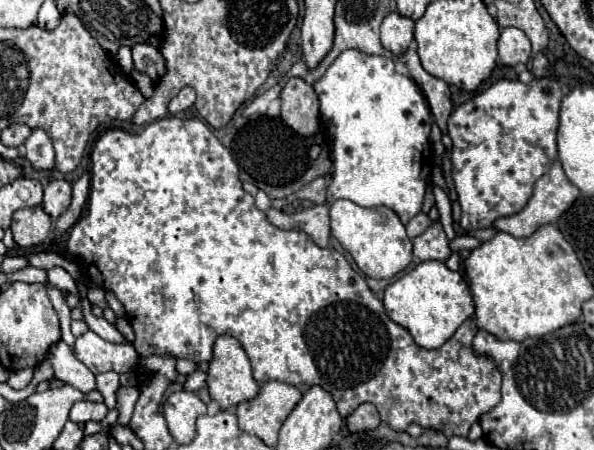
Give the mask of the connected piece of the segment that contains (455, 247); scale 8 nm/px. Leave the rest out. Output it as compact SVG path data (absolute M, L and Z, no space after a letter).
M455 236L451 242L449 242L449 248L453 252L459 252L459 250L473 250L477 248L481 242L477 238L471 238L471 236Z

